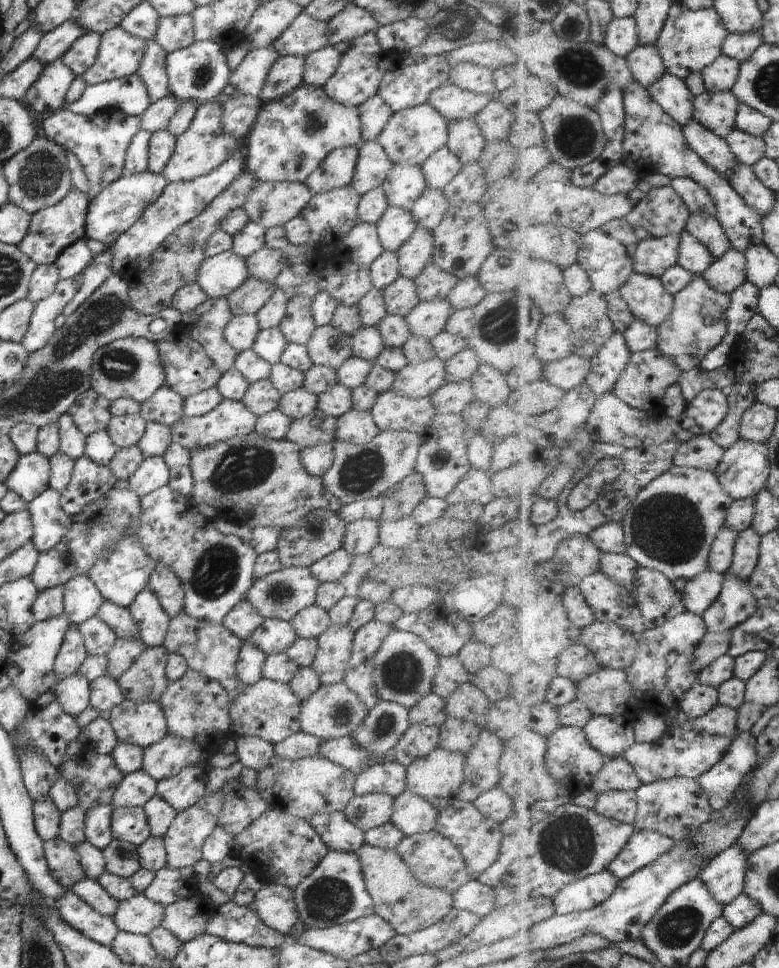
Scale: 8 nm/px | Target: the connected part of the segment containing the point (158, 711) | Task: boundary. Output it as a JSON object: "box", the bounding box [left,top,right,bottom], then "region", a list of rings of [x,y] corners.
{"box":[108,699,169,749],"region":[[[124,699],[110,712],[108,722],[119,741],[142,749],[169,735],[164,710],[155,701],[134,703]]]}

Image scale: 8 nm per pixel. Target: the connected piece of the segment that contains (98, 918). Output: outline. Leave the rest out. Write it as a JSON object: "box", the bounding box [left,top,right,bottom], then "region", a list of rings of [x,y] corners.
{"box":[53,890,120,947],"region":[[[67,890],[64,895],[61,895],[53,906],[58,910],[61,920],[71,928],[78,930],[100,945],[112,947],[113,941],[120,931],[112,917],[96,913],[80,898],[77,898],[71,890]]]}

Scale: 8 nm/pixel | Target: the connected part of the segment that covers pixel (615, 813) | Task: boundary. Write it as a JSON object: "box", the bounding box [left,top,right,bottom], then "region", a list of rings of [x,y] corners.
{"box":[595,790,639,825],"region":[[[630,790],[600,793],[595,810],[602,817],[635,825],[639,810],[637,792]]]}

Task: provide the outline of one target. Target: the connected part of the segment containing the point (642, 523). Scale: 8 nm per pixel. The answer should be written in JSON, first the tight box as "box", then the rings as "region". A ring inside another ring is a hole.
{"box":[623,465,735,582],"region":[[[676,465],[672,471],[660,476],[660,479],[647,487],[623,516],[629,545],[627,554],[640,565],[662,572],[670,581],[684,578],[688,582],[696,579],[711,569],[715,541],[727,526],[727,519],[735,502],[735,498],[723,488],[717,473]]]}

